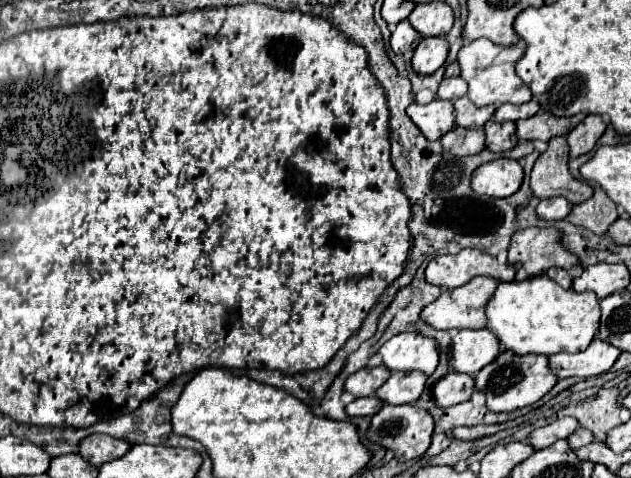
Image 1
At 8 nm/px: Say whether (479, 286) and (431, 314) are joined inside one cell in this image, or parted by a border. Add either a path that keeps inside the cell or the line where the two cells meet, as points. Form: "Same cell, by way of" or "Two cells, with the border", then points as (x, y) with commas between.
Same cell, by way of (460, 309)

